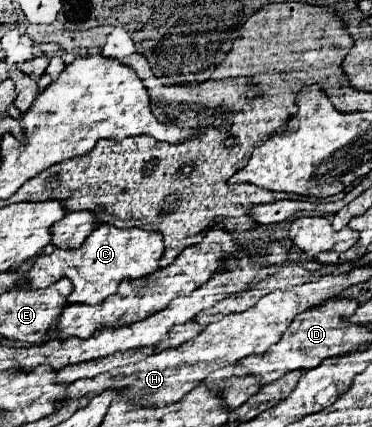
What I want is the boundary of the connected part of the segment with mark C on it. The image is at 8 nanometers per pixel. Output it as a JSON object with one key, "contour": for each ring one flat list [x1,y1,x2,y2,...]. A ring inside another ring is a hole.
{"contour":[[102,224,84,240,78,250,54,248,52,254,40,254,34,266,24,274,30,288,46,288,58,282,62,276,72,280,74,288,68,296,68,304,102,304,110,294,118,290,124,278,144,278,158,270,160,256,164,252,164,242,158,232,146,232,140,228,120,230,112,224]]}

